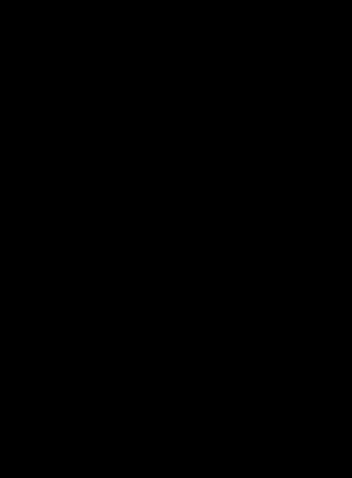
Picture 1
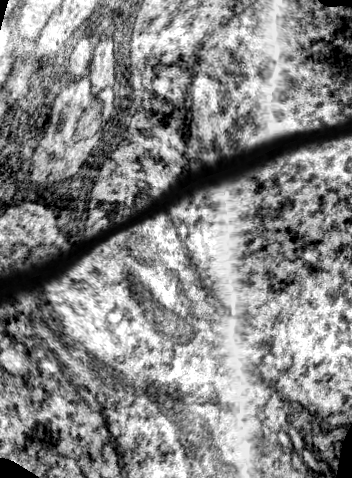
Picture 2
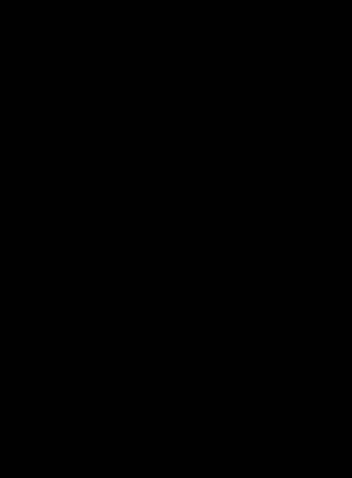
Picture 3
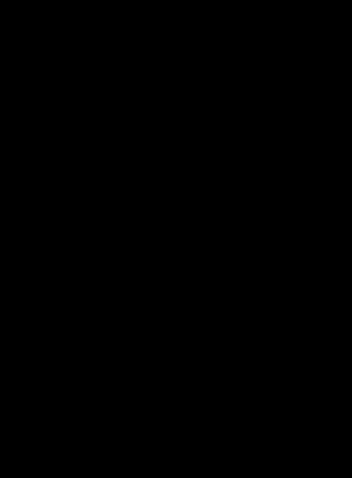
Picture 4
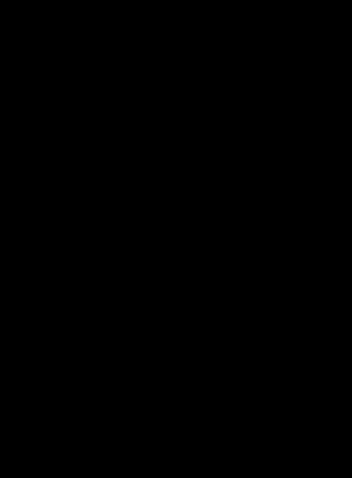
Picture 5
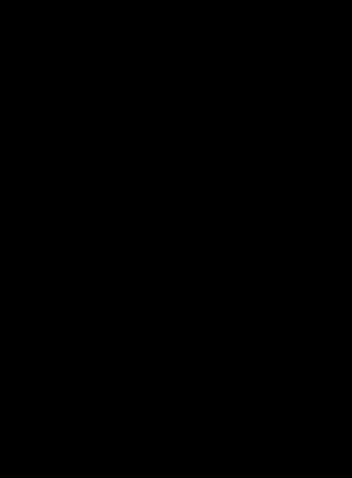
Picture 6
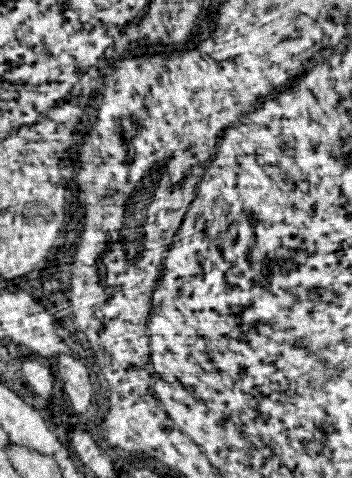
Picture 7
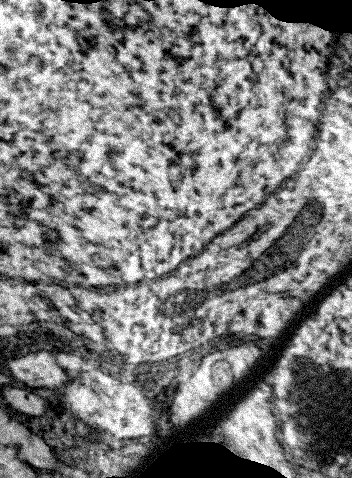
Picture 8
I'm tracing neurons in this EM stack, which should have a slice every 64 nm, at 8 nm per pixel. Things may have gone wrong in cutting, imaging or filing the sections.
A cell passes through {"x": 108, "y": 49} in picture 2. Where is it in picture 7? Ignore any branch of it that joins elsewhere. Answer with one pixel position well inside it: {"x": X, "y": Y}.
{"x": 77, "y": 383}

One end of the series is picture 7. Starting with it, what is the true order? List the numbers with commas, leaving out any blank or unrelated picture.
7, 8, 2

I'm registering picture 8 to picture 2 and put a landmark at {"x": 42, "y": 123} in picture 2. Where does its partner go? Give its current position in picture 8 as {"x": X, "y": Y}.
{"x": 96, "y": 437}

